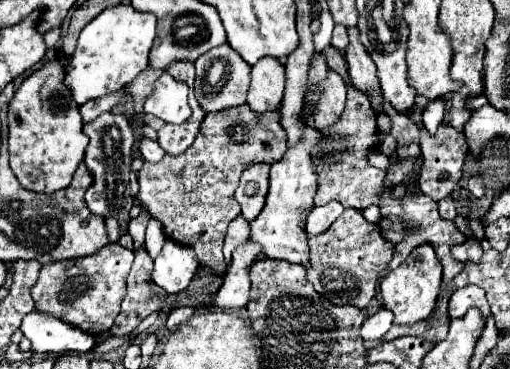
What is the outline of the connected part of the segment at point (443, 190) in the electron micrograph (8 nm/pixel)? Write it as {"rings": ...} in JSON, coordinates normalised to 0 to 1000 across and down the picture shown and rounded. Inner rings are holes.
{"rings":[[[812,287],[808,298],[796,304],[796,314],[804,325],[816,331],[820,352],[824,352],[824,401],[827,401],[827,428],[831,428],[831,455],[824,466],[824,482],[820,482],[820,504],[831,526],[839,526],[843,537],[851,542],[867,542],[875,531],[882,531],[882,520],[894,509],[902,477],[906,477],[906,444],[910,444],[910,428],[918,417],[918,390],[914,390],[914,369],[910,358],[898,358],[894,347],[886,347],[882,336],[867,331],[859,341],[859,358],[855,369],[847,369],[831,336],[827,336],[827,287]]]}

